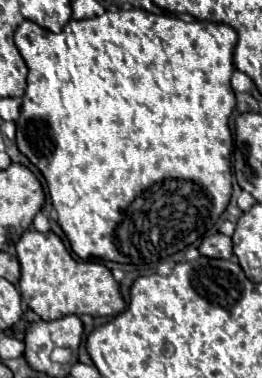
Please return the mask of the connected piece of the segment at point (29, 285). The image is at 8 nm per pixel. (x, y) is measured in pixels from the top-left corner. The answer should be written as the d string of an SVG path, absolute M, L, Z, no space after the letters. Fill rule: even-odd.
M26 230L22 238L16 244L18 260L20 260L20 294L22 300L32 308L42 320L56 320L66 314L90 314L90 316L116 316L120 314L126 304L118 292L118 282L112 278L110 270L104 264L96 262L76 262L68 250L64 248L62 240L54 232L36 232L36 230Z

